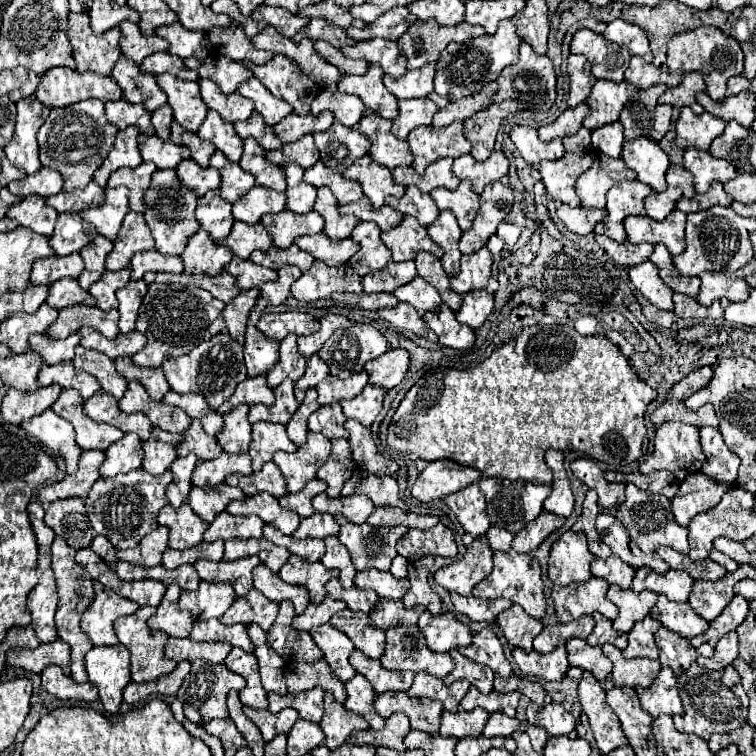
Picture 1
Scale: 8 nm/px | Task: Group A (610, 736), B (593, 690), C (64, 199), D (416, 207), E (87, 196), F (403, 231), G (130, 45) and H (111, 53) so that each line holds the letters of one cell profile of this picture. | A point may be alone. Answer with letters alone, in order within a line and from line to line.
A B
C E
D
F
G
H

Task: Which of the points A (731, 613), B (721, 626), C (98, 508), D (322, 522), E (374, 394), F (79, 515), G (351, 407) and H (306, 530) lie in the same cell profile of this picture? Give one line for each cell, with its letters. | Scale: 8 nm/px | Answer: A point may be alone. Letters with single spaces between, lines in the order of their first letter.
A B
C
D H
E G
F

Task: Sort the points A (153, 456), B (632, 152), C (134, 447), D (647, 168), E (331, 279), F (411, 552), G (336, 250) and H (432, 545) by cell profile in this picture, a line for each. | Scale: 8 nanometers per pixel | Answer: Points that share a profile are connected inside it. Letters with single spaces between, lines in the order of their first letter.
A
B D
C
E
F H
G

